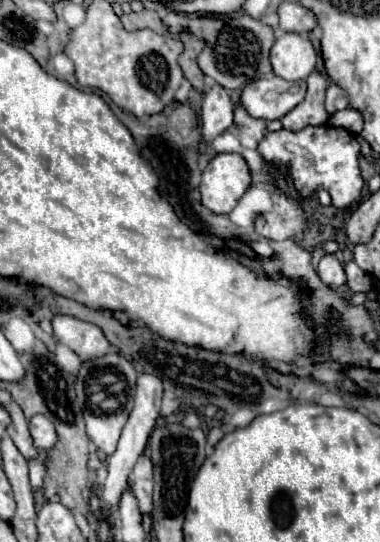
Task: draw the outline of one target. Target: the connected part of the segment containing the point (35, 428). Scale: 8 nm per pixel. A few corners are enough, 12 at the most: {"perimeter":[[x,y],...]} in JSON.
{"perimeter":[[43,414],[29,420],[37,450],[51,450],[57,440],[53,422]]}

